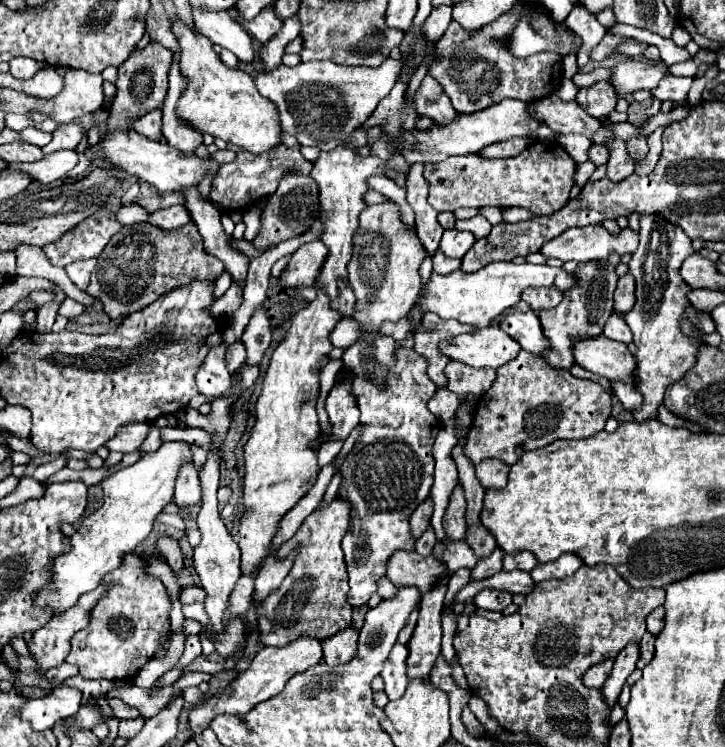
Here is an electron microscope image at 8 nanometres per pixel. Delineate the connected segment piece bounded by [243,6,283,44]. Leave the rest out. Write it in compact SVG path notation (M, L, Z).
M273 6L265 8L259 16L255 16L255 20L243 22L243 28L257 40L257 42L267 42L275 32L279 32L279 28L283 26L283 22L279 18L275 18L273 14Z

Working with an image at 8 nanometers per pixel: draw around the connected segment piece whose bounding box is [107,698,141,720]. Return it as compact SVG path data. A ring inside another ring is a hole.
M109 698L107 702L109 702L115 718L119 718L119 720L131 720L131 718L139 718L139 716L141 716L137 708L127 706L127 704L125 704L123 700L119 700L119 698Z

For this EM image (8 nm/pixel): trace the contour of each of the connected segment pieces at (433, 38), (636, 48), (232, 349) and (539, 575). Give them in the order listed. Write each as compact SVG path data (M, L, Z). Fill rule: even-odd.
M439 6L435 8L429 18L423 22L423 36L425 42L435 44L439 40L439 36L443 36L443 32L447 30L451 22L451 6Z
M627 38L623 44L619 44L619 48L617 48L617 52L621 52L621 54L625 54L625 56L641 56L643 52L645 52L645 44L637 44L637 40L633 40L633 38Z
M235 342L233 346L229 346L227 350L227 370L233 374L237 368L241 368L245 360L245 346L241 342Z
M563 554L559 560L555 562L547 562L547 564L537 564L537 568L531 570L531 578L535 582L543 582L549 578L565 578L575 574L575 570L581 566L583 562L579 562L579 558L575 554Z

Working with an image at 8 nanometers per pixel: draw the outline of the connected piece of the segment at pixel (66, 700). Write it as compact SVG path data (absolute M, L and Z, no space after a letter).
M59 686L43 698L33 698L23 704L19 718L27 720L35 730L53 728L57 720L77 714L81 706L81 692L73 686Z

